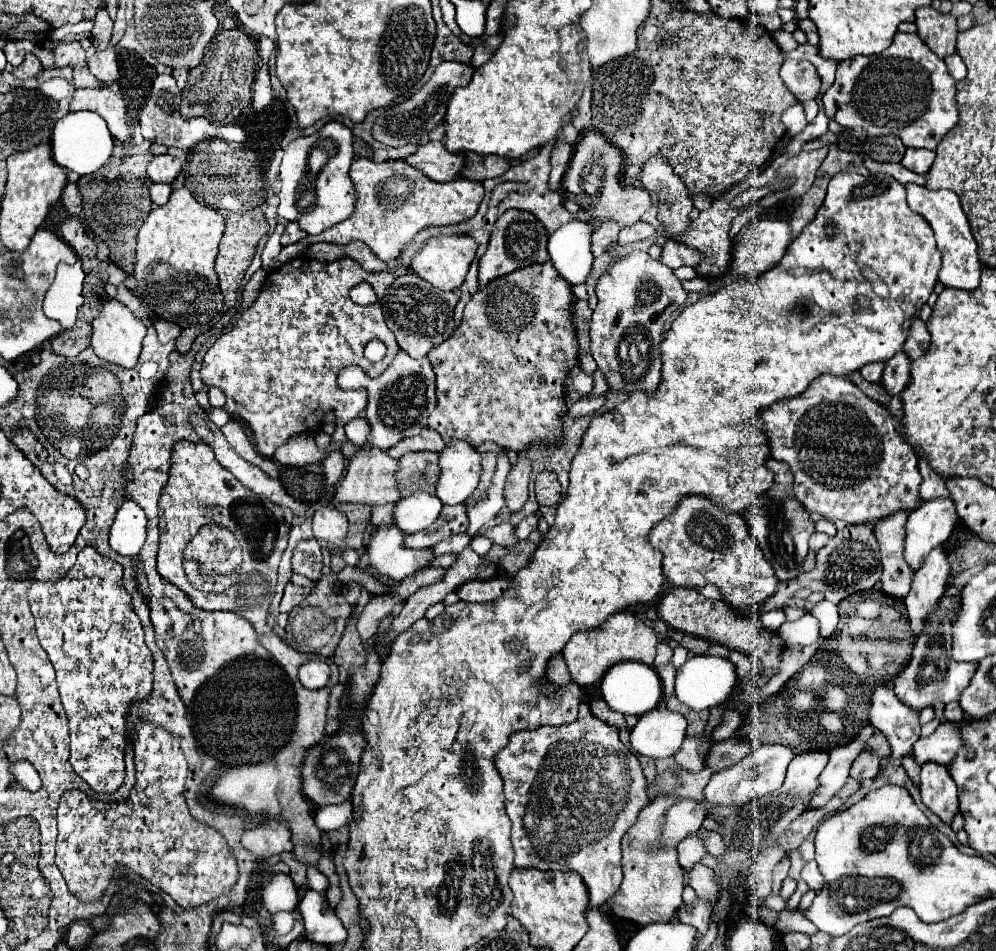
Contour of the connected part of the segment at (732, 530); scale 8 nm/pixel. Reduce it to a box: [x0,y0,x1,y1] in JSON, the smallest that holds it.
[647,496,779,610]

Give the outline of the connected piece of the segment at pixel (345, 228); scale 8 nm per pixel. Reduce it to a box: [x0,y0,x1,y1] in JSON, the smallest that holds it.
[277,158,483,266]

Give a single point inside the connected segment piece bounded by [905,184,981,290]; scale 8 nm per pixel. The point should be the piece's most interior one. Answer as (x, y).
(941, 208)

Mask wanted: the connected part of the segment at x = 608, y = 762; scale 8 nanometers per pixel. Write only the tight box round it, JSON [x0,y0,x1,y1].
[495,702,651,908]

